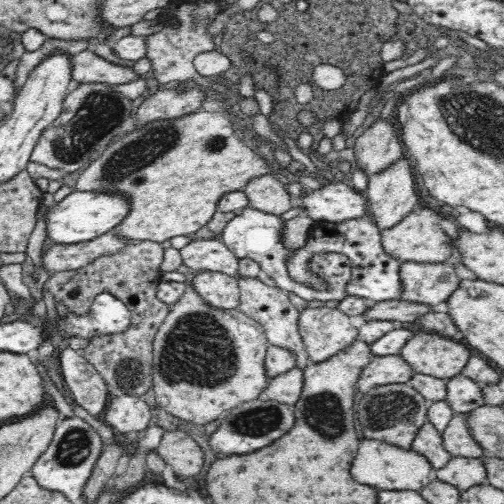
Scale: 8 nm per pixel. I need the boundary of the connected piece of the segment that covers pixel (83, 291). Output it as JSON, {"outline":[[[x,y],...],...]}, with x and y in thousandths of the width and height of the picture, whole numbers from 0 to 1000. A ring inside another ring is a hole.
{"outline":[[[310,478],[260,480],[234,504],[200,508],[188,520],[165,532],[101,540],[87,565],[113,595],[129,603],[131,613],[151,621],[173,619],[192,583],[210,577],[234,589],[260,619],[260,643],[242,663],[190,667],[177,688],[159,698],[171,714],[202,744],[216,776],[230,786],[280,786],[304,770],[304,679],[327,637],[339,607],[313,589],[310,569],[315,562],[325,492]]]}

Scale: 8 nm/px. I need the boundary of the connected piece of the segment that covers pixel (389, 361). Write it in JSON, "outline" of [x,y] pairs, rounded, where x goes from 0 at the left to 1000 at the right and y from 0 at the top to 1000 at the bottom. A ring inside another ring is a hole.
{"outline":[[[740,704],[730,726],[718,734],[708,768],[724,780],[740,766],[810,760],[823,740],[798,704]]]}

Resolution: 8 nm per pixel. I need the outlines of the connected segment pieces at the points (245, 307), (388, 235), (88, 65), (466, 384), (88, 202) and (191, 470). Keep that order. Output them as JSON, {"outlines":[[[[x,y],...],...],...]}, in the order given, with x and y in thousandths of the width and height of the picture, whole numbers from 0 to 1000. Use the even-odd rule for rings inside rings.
{"outlines":[[[[480,550],[472,554],[472,563],[476,579],[472,611],[488,627],[522,647],[536,685],[575,692],[583,700],[583,706],[587,706],[591,728],[597,732],[603,730],[607,718],[611,718],[611,704],[603,677],[599,675],[599,665],[593,661],[593,619],[575,595],[571,581],[556,569],[532,565],[522,550]]],[[[837,411],[829,421],[813,419],[788,446],[754,456],[762,496],[794,520],[881,520],[889,516],[901,496],[897,466],[903,462],[877,450],[883,433],[877,423],[851,411]]],[[[169,97],[145,111],[143,157],[151,163],[206,163],[236,169],[266,163],[278,153],[264,133],[218,123],[183,99]]],[[[913,740],[887,754],[885,796],[903,819],[933,819],[960,806],[960,784],[950,758]]],[[[147,379],[119,397],[97,425],[95,470],[115,484],[137,486],[183,476],[224,456],[258,425],[258,391],[242,379]]],[[[371,853],[329,855],[312,895],[317,911],[341,927],[357,952],[387,948],[401,937],[405,895],[397,881],[373,863]]]]}

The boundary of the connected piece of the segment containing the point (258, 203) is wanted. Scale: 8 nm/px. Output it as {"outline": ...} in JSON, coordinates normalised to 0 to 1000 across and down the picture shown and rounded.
{"outline":[[[542,347],[518,349],[492,361],[484,381],[496,395],[496,411],[558,431],[581,413],[585,399],[567,375],[567,355]]]}

